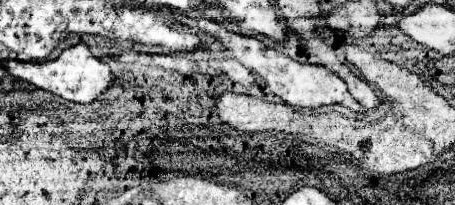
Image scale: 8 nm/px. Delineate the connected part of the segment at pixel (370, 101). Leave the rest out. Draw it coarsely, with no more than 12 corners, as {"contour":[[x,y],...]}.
{"contour":[[338,69],[350,95],[366,109],[378,109],[382,99],[358,73]]}

